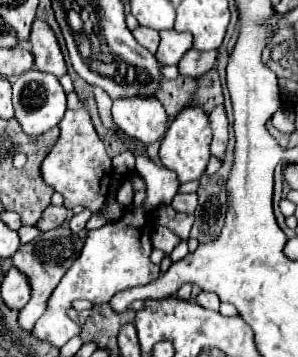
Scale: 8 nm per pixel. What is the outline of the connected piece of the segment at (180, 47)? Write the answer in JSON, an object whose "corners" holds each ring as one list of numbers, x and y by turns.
{"corners":[[163,30,161,32,161,44,159,50,155,52,155,58,161,64,177,64,191,48,191,36,187,32,177,32,177,30]]}

